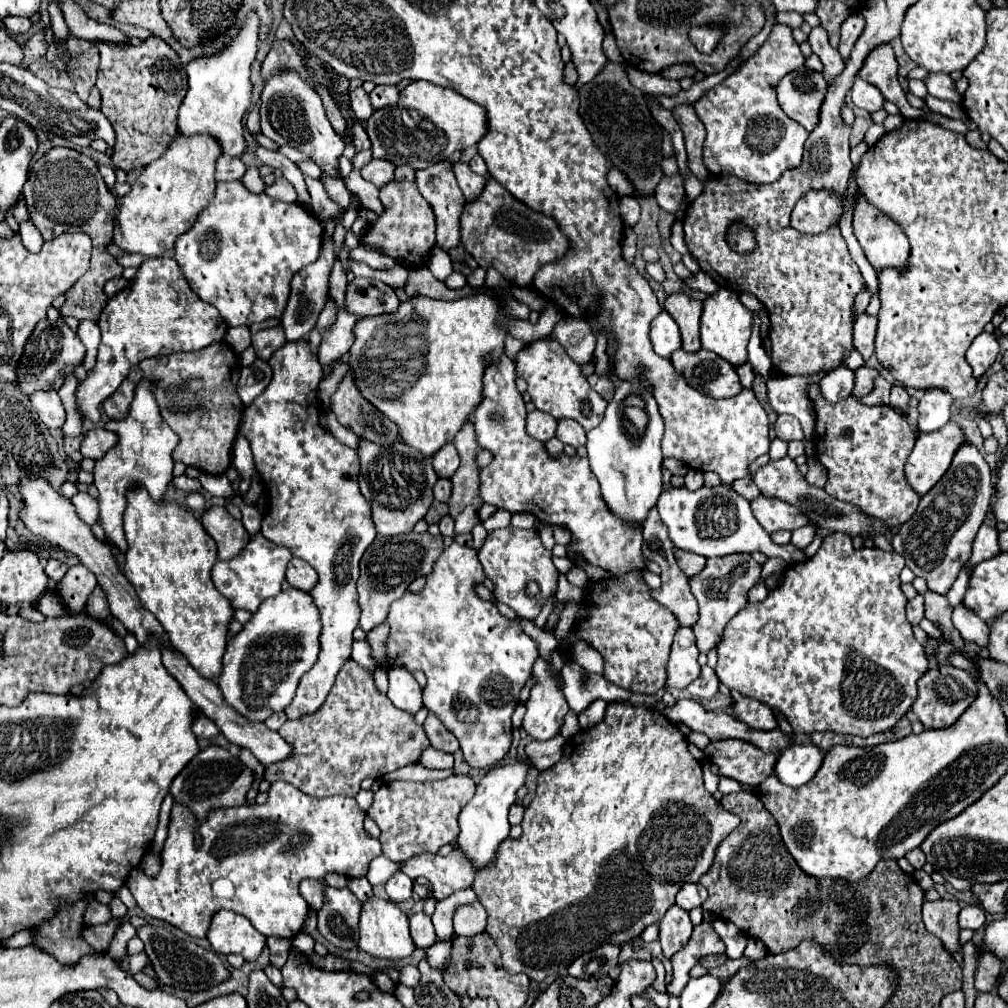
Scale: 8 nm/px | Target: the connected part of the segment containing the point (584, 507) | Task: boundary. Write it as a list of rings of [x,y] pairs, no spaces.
[[[501,355],[499,365],[489,367],[485,371],[483,377],[483,401],[481,405],[475,409],[475,413],[471,415],[471,421],[475,425],[475,435],[477,435],[477,443],[491,451],[493,461],[481,469],[479,473],[479,495],[483,499],[483,503],[489,503],[497,509],[505,509],[511,513],[531,513],[535,515],[539,521],[549,523],[549,525],[565,525],[571,531],[571,541],[567,545],[567,559],[573,561],[573,565],[577,565],[577,557],[585,559],[591,565],[599,565],[605,571],[609,571],[611,575],[625,575],[629,571],[639,571],[645,567],[645,559],[641,555],[641,533],[629,533],[629,529],[625,529],[625,525],[621,525],[621,521],[613,521],[613,517],[609,517],[609,511],[605,509],[605,505],[601,505],[601,491],[597,485],[597,477],[593,475],[589,466],[587,457],[579,457],[579,455],[551,455],[545,449],[543,441],[533,439],[527,431],[525,431],[525,403],[521,393],[515,387],[515,363],[507,357]]]

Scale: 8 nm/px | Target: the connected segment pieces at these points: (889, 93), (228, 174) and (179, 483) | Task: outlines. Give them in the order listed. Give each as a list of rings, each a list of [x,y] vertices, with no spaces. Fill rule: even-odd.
[[[877,45],[875,49],[869,51],[869,55],[865,57],[863,61],[863,67],[861,67],[861,77],[873,85],[877,85],[883,93],[885,99],[893,101],[899,109],[901,109],[901,115],[907,117],[907,119],[913,119],[913,117],[923,117],[923,111],[921,109],[913,109],[907,99],[905,99],[905,93],[897,81],[897,59],[895,59],[895,53],[891,49],[891,45]]]
[[[221,155],[217,159],[217,181],[233,181],[233,179],[241,179],[245,173],[245,163],[239,157],[229,157],[229,155]]]
[[[187,475],[173,477],[173,485],[175,485],[177,489],[183,489],[183,491],[187,491],[187,493],[191,493],[191,491],[201,491],[201,485],[199,485],[199,481],[197,481],[197,479],[191,479],[191,477],[187,477]]]

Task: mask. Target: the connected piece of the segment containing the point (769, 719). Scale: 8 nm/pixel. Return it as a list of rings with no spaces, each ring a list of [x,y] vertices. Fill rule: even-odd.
[[[735,689],[730,691],[730,696],[733,699],[733,713],[735,713],[735,717],[741,719],[743,723],[747,723],[749,727],[763,729],[763,731],[769,731],[769,729],[777,727],[773,709],[769,709],[767,705],[761,705],[759,701],[737,693]]]

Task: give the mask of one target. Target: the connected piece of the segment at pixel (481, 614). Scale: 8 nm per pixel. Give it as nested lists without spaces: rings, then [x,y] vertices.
[[[453,543],[439,557],[433,573],[427,575],[425,587],[417,593],[407,591],[391,605],[387,617],[387,623],[391,625],[387,641],[389,665],[399,665],[409,671],[421,669],[427,675],[423,705],[459,739],[463,757],[473,769],[491,769],[507,755],[512,744],[511,715],[517,707],[519,691],[531,677],[533,663],[539,657],[537,641],[525,635],[517,621],[503,617],[493,603],[481,599],[473,591],[475,583],[481,583],[483,579],[485,573],[477,559],[477,551]]]

